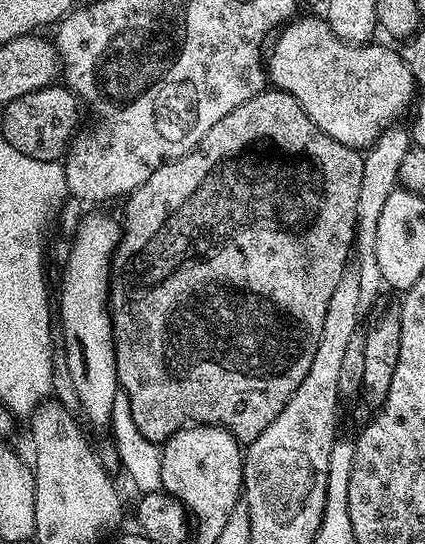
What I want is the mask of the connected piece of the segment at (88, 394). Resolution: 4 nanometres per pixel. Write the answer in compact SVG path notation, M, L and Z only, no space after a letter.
M88 215L74 234L66 271L62 274L62 295L56 298L56 314L62 317L60 329L67 346L68 369L80 396L81 413L92 425L102 428L109 427L112 404L120 392L110 319L110 267L121 238L122 228L117 217Z

